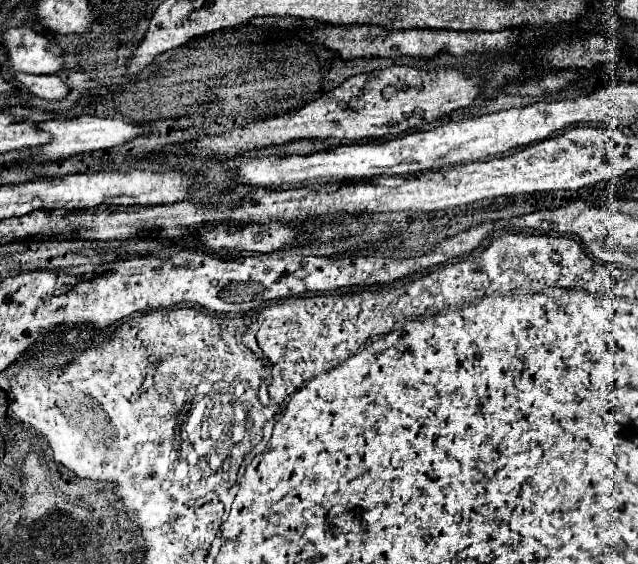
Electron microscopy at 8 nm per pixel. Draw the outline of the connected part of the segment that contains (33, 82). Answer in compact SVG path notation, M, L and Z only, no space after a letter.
M17 74L17 82L21 82L31 94L45 100L63 100L71 92L71 88L59 76Z

